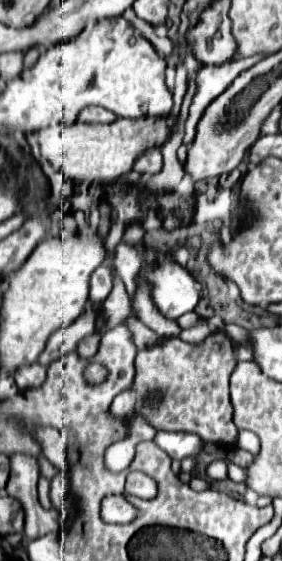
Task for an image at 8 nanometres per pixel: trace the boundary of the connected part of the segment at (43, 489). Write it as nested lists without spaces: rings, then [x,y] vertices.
[[[40,477],[38,481],[38,496],[40,496],[40,504],[42,504],[46,510],[54,508],[54,504],[52,504],[52,500],[50,500],[49,488],[50,480]]]

